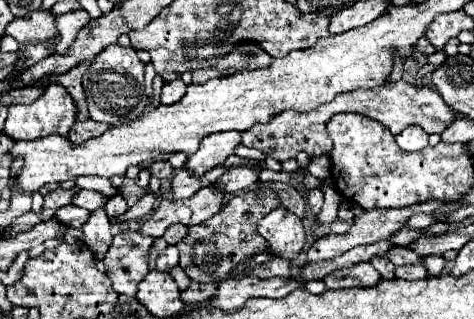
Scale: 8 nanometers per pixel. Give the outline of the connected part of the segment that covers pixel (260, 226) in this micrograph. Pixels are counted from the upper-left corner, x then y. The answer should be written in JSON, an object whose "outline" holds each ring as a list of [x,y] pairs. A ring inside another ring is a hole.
{"outline":[[[283,206],[261,218],[261,222],[257,222],[257,230],[269,242],[269,248],[285,260],[297,258],[305,244],[305,228],[301,218],[289,214]]]}

